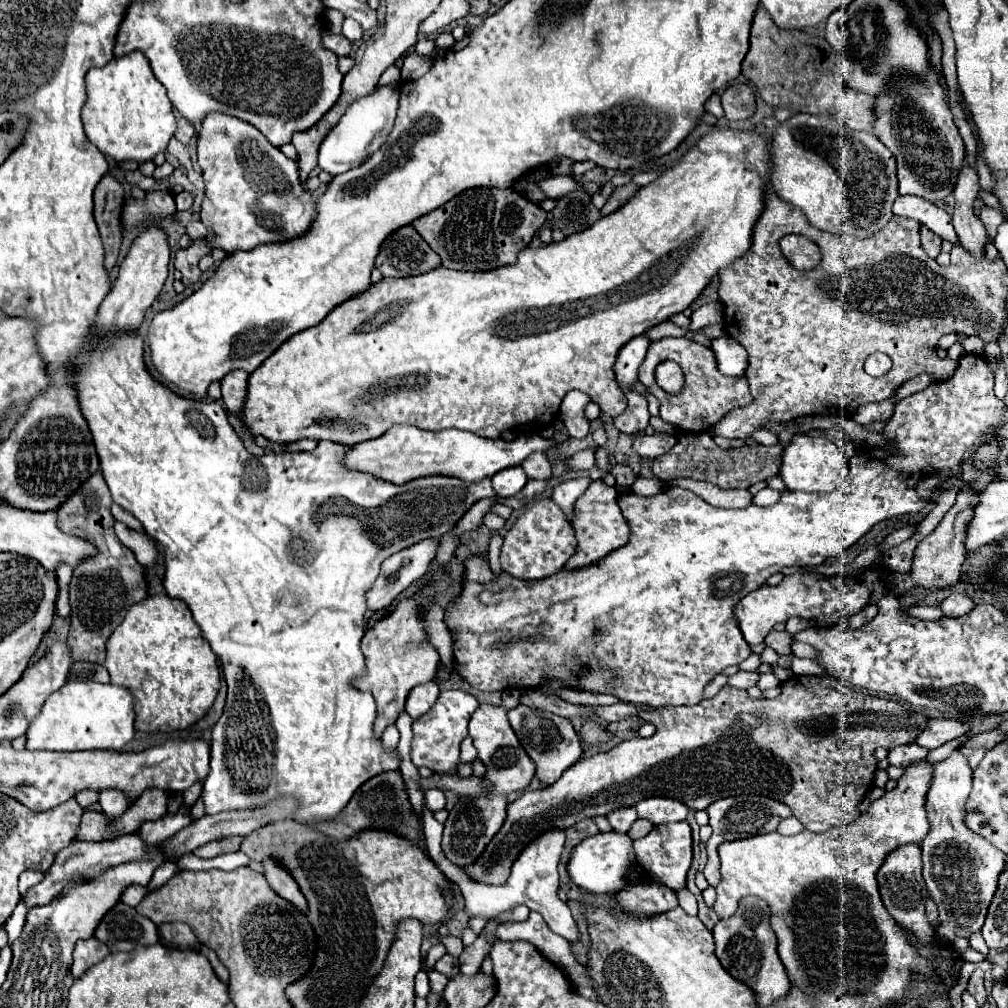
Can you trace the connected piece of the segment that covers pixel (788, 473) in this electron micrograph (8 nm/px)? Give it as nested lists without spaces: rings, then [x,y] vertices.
[[[795,435],[793,441],[785,447],[779,467],[779,477],[783,479],[785,487],[791,491],[833,491],[841,479],[847,475],[847,459],[841,449],[825,439],[825,437],[811,437],[811,435]]]

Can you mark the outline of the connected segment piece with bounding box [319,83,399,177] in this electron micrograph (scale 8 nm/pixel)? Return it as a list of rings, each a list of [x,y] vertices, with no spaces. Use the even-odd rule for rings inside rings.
[[[391,83],[387,87],[375,89],[371,95],[361,97],[353,105],[349,105],[347,113],[339,119],[339,125],[335,125],[321,143],[319,167],[335,177],[353,167],[363,165],[387,141],[387,135],[395,123],[397,101],[399,101],[399,89],[397,83]]]

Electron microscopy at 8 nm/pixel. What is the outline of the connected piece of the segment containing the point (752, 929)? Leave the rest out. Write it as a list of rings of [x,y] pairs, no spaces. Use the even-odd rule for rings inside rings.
[[[745,897],[739,903],[739,909],[735,911],[733,917],[721,919],[713,927],[713,937],[715,937],[715,955],[723,965],[723,969],[735,979],[741,979],[751,989],[755,989],[755,993],[759,993],[757,999],[761,1007],[773,1005],[773,1001],[783,999],[785,993],[791,989],[781,959],[777,955],[775,933],[769,927],[769,909],[761,899]]]

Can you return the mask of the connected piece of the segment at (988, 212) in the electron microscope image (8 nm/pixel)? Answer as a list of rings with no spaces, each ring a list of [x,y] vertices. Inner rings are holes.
[[[983,207],[983,211],[979,213],[985,229],[987,229],[987,235],[989,235],[989,241],[995,239],[995,233],[997,233],[997,227],[1003,223],[1003,213],[999,209],[991,209],[991,207]]]

